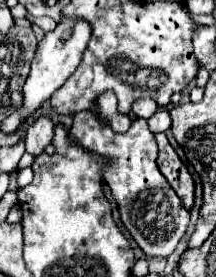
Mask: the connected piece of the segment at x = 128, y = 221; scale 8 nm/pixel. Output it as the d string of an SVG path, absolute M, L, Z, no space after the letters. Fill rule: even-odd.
M81 110L73 116L71 138L75 138L75 142L79 142L83 148L111 160L111 164L105 168L105 182L119 204L123 226L147 256L167 258L185 236L191 214L159 172L155 134L149 130L147 120L143 118L135 118L131 128L123 134L115 134L109 126L99 126L99 122L101 120L97 114L87 114L87 110Z

